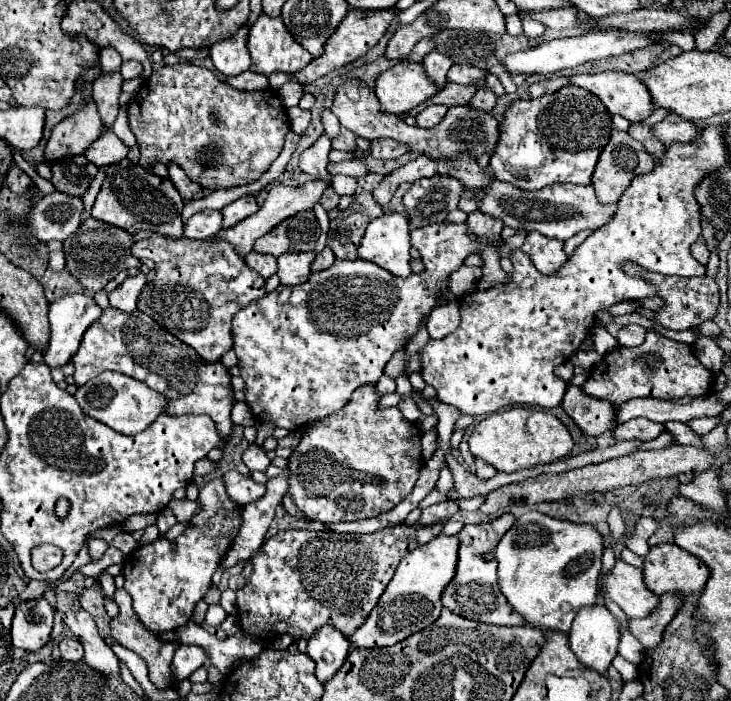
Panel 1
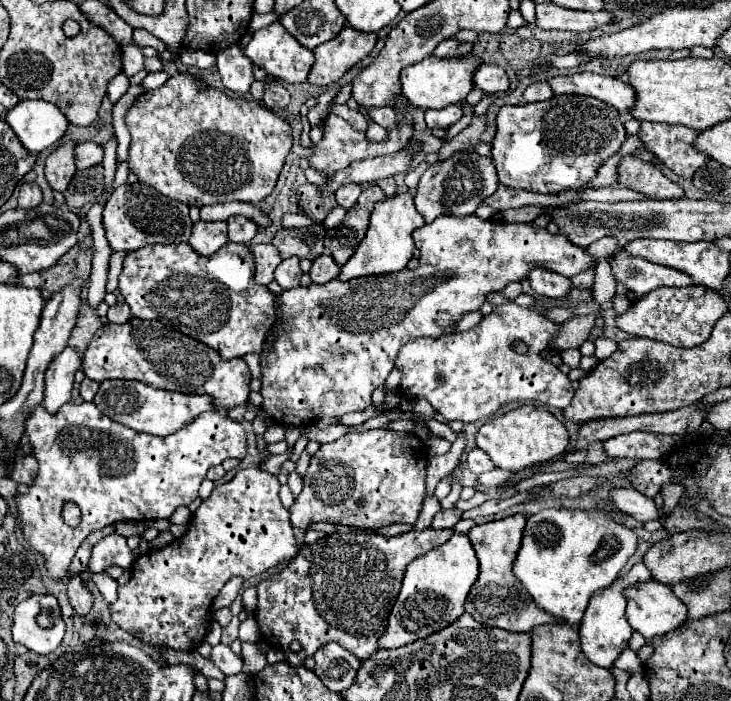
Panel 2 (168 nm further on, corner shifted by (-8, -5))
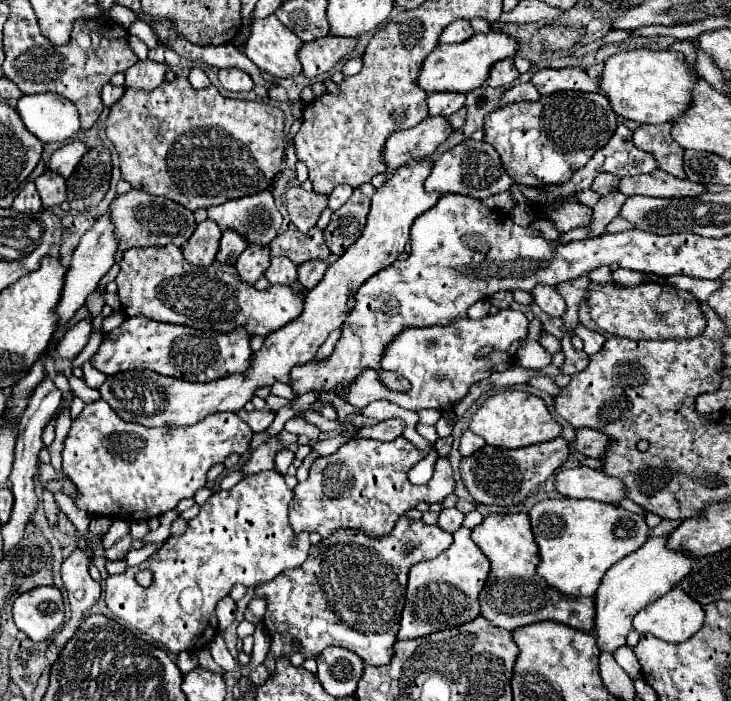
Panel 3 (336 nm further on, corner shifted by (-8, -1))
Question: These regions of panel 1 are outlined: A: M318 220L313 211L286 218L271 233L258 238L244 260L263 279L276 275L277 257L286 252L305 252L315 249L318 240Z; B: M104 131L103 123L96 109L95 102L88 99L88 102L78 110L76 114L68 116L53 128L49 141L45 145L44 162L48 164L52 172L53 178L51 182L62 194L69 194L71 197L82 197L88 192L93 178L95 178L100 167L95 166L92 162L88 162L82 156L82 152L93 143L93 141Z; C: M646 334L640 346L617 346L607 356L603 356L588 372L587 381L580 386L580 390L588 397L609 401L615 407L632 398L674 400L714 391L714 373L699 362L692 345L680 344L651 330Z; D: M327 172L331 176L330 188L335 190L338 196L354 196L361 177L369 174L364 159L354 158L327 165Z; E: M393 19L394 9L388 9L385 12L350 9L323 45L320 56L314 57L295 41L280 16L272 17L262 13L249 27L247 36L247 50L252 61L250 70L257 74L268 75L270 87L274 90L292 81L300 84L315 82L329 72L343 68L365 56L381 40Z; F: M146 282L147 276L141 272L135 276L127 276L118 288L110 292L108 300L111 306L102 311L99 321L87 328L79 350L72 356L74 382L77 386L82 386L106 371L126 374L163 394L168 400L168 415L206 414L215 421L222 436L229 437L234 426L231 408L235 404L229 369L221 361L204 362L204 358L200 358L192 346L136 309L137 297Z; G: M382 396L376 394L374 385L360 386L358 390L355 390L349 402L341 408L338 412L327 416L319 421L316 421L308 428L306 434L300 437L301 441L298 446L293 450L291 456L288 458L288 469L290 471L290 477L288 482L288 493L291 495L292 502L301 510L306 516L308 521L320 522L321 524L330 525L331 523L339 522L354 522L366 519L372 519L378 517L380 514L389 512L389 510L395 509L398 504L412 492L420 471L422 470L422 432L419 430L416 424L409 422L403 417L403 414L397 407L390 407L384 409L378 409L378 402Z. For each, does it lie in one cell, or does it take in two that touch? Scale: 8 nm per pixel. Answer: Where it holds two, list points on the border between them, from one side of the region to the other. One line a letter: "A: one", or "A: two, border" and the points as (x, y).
A: two, border (252, 249), (261, 253), (269, 253), (276, 257)
B: two, border (81, 155), (67, 156), (55, 161), (50, 167)
C: one
D: two, border (331, 179), (336, 174), (342, 174), (350, 175), (358, 180)
E: two, border (313, 56), (297, 71), (274, 71), (268, 75)
F: two, border (111, 307), (125, 312), (135, 309)
G: one

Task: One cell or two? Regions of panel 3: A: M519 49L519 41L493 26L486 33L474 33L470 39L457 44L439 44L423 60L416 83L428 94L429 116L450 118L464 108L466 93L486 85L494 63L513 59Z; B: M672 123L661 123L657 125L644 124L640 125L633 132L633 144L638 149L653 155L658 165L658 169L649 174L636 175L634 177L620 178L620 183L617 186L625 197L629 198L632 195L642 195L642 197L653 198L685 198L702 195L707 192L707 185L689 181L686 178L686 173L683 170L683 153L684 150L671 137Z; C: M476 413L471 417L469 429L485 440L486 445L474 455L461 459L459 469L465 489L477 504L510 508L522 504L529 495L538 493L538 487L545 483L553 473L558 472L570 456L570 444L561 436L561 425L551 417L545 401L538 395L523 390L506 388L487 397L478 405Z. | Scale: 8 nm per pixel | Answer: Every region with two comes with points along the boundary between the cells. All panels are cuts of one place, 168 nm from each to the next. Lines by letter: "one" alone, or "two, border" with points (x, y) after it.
A: two, border (428, 94), (433, 91), (457, 91), (465, 94)
B: two, border (658, 169), (660, 168), (678, 178), (686, 178)
C: two, border (559, 437), (535, 442), (532, 445), (518, 446), (513, 449), (486, 444)

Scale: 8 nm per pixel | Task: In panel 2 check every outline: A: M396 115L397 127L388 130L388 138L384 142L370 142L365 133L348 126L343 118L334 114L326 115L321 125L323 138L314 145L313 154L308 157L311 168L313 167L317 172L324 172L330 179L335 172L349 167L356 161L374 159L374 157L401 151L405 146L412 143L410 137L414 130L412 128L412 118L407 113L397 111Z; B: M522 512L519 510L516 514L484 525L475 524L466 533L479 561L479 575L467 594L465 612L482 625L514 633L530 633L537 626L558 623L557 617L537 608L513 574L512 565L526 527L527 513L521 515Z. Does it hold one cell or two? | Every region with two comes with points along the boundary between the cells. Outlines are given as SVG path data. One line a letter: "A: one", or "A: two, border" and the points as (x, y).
A: one
B: one

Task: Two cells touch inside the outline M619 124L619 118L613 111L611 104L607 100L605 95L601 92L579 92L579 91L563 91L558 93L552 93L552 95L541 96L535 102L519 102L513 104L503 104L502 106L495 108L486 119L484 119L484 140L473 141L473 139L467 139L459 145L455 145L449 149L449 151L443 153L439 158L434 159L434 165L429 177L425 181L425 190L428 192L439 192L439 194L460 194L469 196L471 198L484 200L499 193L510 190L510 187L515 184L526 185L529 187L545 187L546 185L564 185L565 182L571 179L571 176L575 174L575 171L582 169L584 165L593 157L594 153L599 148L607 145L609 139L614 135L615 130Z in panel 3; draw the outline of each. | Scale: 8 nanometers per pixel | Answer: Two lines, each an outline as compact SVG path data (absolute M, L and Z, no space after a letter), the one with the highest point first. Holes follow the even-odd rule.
M563 91L535 102L503 104L484 119L484 140L499 153L507 174L529 187L564 185L599 148L607 145L619 118L601 92Z
M467 139L434 159L434 165L425 181L425 190L439 194L460 194L484 200L510 190L516 180L507 174L499 153L489 143Z

